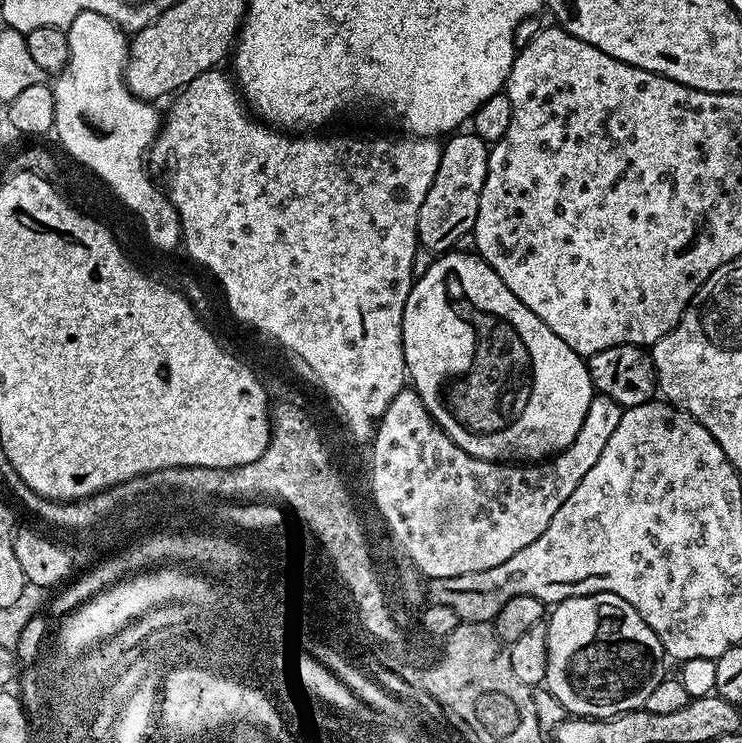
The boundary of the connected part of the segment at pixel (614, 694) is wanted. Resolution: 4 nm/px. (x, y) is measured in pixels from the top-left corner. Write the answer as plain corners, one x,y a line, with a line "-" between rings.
603,592
564,600
555,605
547,617
548,625
548,669
544,675
546,689
572,716
586,716
590,720
601,720
632,712
644,707
646,698
658,687
658,682
666,678
664,660
666,653
658,634
642,622
642,614
618,598
618,594

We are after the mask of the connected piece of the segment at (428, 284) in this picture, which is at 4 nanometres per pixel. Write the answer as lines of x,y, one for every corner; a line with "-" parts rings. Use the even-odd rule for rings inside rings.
449,250
437,255
431,261
425,273
415,277
410,294
406,298
404,317
402,318
402,342
404,343
404,366
411,387
422,398
426,410
434,418
438,427
453,440
459,448
466,450
474,458
494,460
497,462
543,462
556,453
566,450
574,438
578,438
578,430
582,430
582,422
586,418
586,410
590,410
590,402
594,395
592,379
588,373
585,357
580,356
573,348
566,346
546,322
535,316
524,303
514,295
498,278
498,274
480,259
479,255

